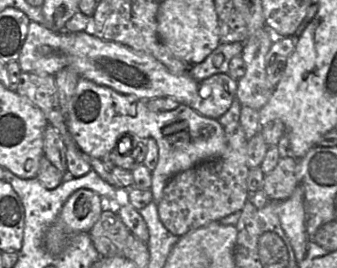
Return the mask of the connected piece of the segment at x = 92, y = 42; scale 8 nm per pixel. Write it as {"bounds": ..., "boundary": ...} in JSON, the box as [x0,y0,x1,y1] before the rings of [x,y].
{"bounds":[17,21,198,105],"boundary":[[[30,21],[17,62],[22,72],[55,76],[61,69],[70,67],[79,77],[98,85],[107,86],[121,94],[133,95],[141,100],[173,98],[180,105],[191,105],[197,93],[198,82],[189,73],[176,75],[150,54],[126,45],[107,41],[97,34],[80,32],[54,32]]]}

